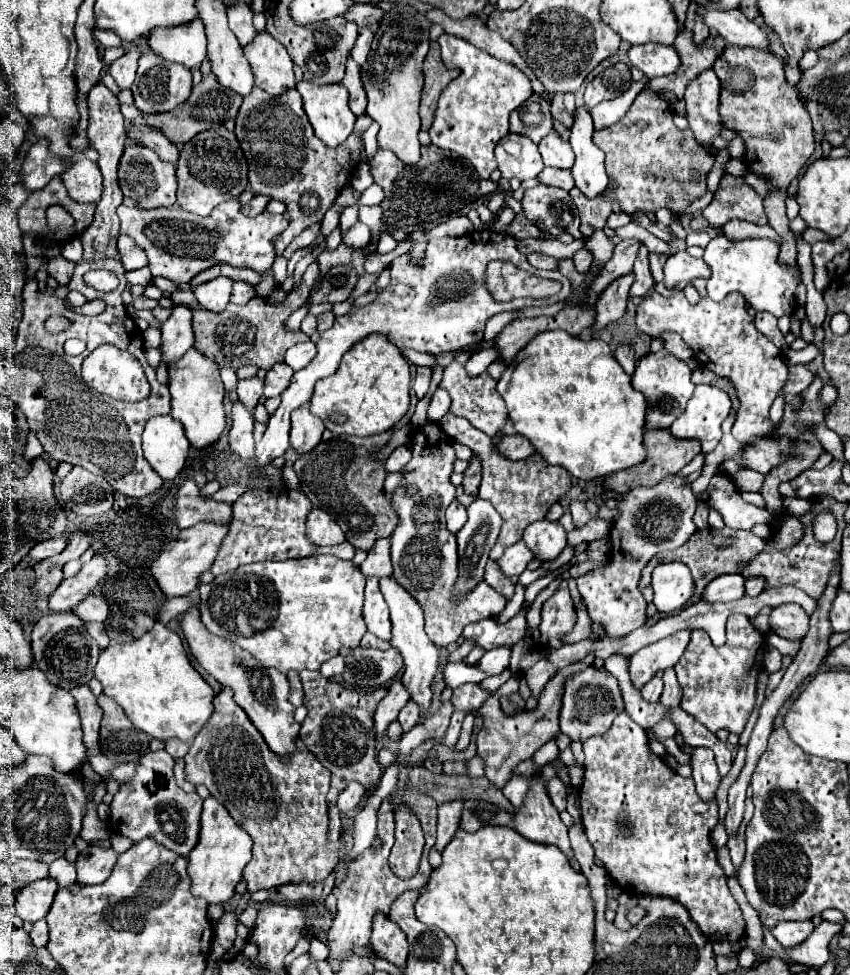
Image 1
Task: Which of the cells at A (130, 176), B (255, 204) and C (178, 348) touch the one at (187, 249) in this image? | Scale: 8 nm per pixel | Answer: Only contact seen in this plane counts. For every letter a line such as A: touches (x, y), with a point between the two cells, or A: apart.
A: touches (157, 207)
B: touches (248, 215)
C: apart

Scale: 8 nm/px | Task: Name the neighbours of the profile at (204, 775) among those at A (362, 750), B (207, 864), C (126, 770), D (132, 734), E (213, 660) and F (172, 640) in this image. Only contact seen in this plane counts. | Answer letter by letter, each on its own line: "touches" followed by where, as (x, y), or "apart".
A: touches (328, 770)
B: touches (239, 827)
C: apart
D: apart
E: touches (255, 726)
F: touches (207, 720)

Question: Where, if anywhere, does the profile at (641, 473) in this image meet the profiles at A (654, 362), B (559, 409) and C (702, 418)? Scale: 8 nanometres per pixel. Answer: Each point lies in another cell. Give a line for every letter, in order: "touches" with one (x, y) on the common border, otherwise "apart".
A: touches (658, 428)
B: touches (638, 463)
C: touches (686, 438)

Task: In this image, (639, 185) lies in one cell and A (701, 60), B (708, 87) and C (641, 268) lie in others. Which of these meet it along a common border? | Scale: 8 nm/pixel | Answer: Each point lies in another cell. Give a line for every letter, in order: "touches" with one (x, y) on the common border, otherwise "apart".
A: touches (652, 90)
B: touches (696, 139)
C: apart

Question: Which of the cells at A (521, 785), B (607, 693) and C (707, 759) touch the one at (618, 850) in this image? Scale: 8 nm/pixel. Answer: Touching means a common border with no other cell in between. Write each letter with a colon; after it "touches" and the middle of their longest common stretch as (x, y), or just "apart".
A: apart
B: touches (607, 730)
C: touches (697, 792)

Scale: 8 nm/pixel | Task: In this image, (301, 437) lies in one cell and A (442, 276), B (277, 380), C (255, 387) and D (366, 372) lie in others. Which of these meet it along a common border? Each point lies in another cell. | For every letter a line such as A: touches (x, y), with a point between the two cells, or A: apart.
A: touches (290, 422)
B: apart
C: apart
D: touches (316, 415)

